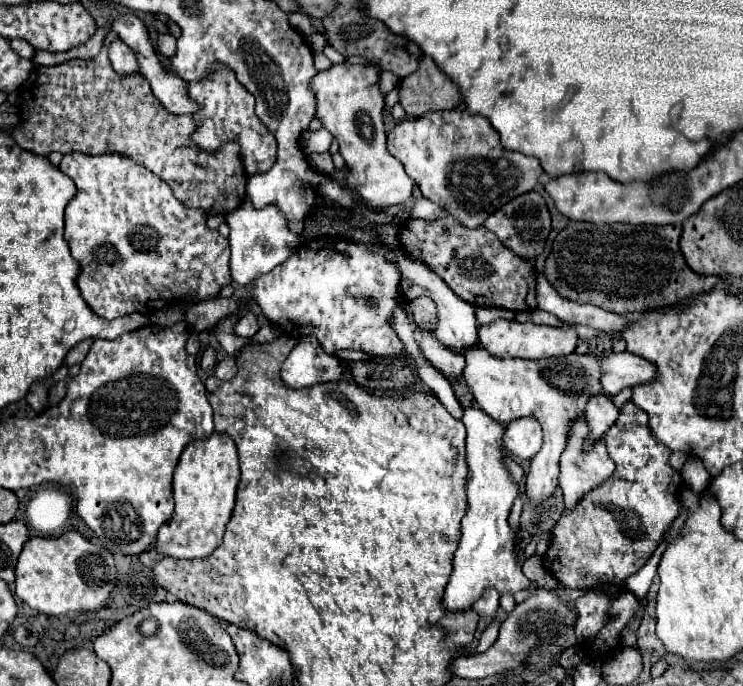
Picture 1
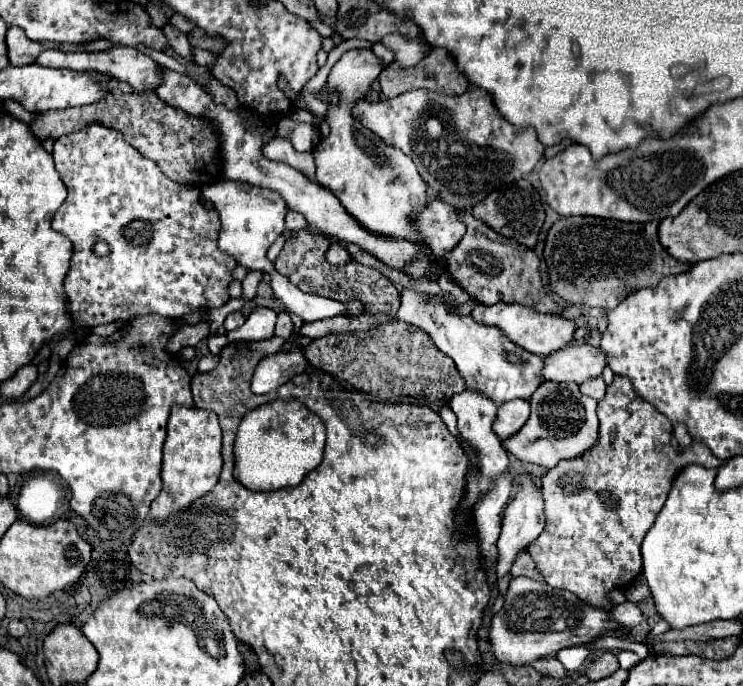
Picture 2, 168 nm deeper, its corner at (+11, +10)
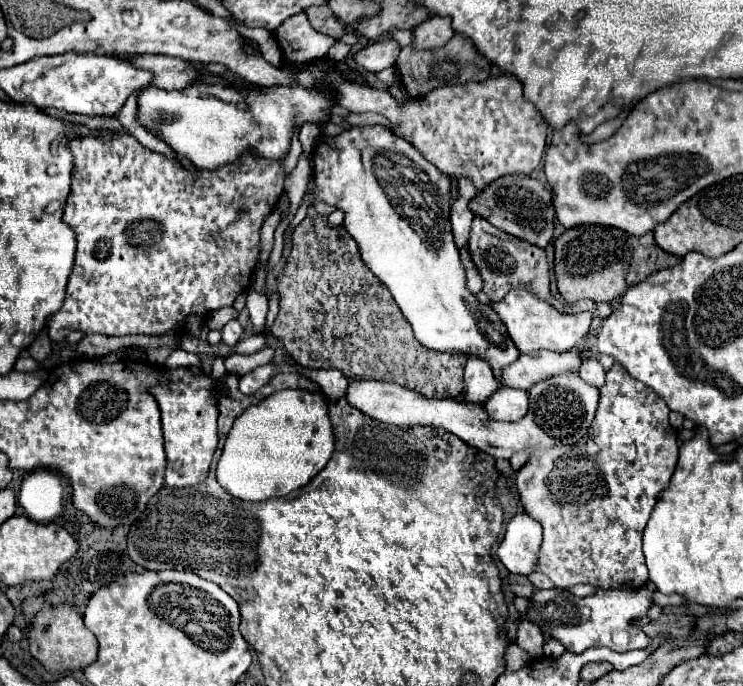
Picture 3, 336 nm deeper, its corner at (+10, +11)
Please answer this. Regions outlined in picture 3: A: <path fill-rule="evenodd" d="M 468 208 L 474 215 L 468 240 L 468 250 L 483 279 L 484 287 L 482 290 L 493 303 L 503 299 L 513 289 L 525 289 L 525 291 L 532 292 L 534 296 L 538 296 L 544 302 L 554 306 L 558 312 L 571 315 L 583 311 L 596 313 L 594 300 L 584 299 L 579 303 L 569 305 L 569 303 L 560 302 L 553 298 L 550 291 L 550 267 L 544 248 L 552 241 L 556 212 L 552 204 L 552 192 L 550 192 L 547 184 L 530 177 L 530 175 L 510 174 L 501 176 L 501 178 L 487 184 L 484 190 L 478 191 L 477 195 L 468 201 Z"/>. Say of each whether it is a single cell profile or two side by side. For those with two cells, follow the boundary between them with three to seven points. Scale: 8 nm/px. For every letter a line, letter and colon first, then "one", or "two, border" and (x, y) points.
A: two, border (474, 216), (481, 215), (505, 232), (543, 248)

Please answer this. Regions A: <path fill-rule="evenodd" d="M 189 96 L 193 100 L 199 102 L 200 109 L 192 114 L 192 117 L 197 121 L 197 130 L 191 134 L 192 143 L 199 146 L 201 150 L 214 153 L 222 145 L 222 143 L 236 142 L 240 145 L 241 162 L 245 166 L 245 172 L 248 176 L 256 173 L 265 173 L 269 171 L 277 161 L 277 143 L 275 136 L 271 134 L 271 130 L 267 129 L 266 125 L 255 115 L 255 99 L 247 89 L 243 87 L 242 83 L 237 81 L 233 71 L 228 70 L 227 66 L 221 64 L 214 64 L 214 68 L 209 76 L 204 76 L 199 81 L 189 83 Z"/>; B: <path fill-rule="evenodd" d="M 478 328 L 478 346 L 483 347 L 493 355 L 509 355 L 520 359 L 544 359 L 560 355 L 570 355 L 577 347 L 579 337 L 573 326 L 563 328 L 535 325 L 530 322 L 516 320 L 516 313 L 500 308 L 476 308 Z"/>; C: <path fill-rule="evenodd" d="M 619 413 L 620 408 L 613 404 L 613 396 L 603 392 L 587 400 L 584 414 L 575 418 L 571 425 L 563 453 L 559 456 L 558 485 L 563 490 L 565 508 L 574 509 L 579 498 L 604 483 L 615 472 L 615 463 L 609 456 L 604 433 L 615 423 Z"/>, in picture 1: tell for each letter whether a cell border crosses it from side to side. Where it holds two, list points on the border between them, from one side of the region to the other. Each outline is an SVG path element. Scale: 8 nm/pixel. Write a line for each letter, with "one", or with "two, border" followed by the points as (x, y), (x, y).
A: one
B: two, border (515, 318), (500, 317), (479, 325)
C: two, border (584, 414), (587, 425), (587, 437), (583, 445), (588, 448), (599, 438), (603, 438)

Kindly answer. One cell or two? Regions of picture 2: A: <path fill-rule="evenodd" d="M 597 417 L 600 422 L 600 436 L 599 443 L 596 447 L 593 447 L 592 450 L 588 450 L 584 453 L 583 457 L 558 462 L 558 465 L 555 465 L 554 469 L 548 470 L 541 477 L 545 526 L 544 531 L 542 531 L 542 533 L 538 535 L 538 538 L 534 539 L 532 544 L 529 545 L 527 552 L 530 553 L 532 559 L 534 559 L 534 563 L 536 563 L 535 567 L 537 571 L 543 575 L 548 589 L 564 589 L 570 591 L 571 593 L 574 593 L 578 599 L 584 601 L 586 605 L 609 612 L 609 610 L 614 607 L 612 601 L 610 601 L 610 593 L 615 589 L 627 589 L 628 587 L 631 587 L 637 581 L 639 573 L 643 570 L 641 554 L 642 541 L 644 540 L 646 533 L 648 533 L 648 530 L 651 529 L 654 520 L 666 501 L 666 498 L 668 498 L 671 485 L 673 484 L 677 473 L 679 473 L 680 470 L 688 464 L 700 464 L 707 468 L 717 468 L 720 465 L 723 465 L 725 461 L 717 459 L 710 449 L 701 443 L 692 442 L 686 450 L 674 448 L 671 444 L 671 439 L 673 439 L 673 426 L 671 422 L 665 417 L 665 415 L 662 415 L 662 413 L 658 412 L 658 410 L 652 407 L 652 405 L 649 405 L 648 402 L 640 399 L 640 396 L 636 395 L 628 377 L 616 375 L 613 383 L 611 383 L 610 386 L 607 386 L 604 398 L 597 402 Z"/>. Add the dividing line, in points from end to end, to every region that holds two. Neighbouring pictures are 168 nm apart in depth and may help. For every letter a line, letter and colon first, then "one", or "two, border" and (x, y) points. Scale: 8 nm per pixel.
A: one

